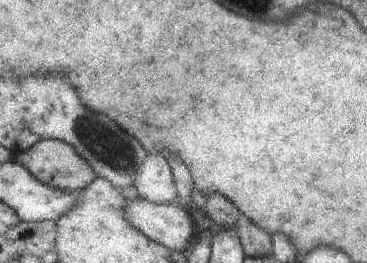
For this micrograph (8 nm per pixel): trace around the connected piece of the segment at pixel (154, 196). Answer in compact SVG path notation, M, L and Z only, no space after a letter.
M150 155L136 177L137 193L157 204L181 207L176 180L170 163L163 155Z

